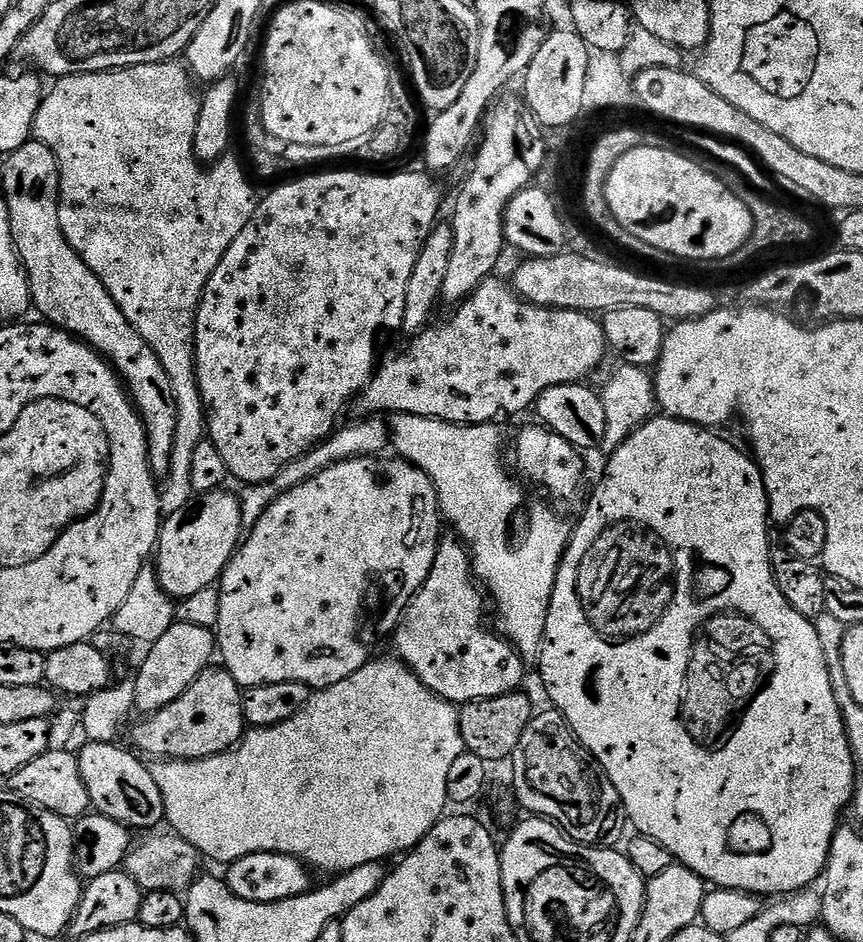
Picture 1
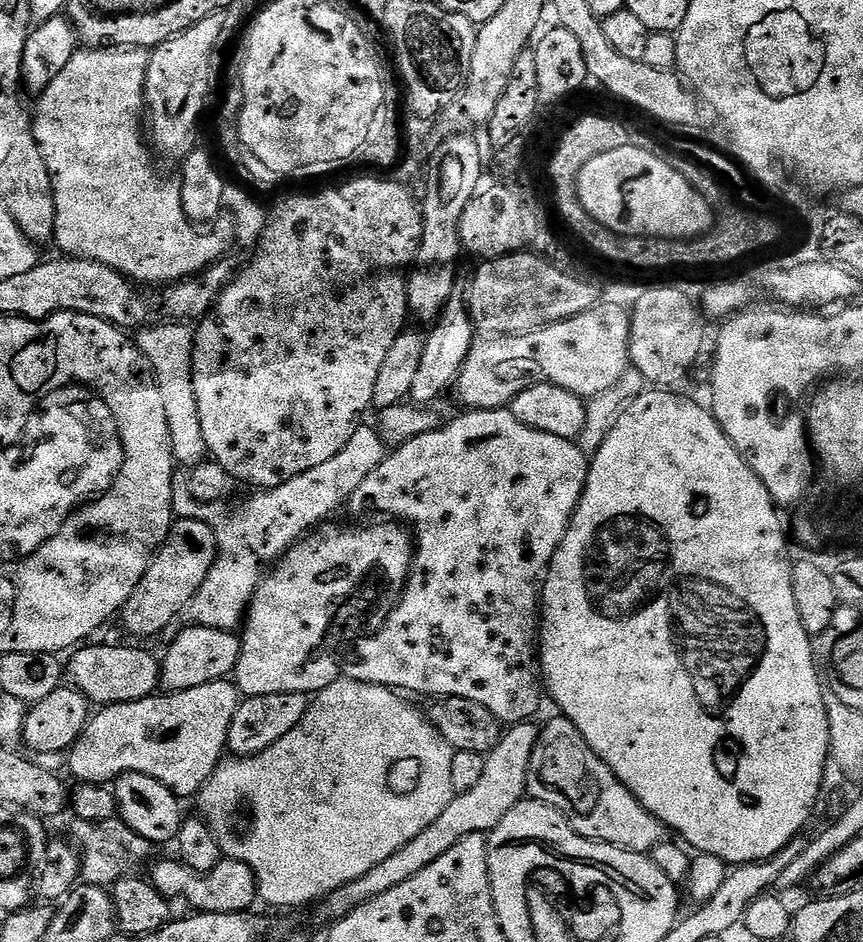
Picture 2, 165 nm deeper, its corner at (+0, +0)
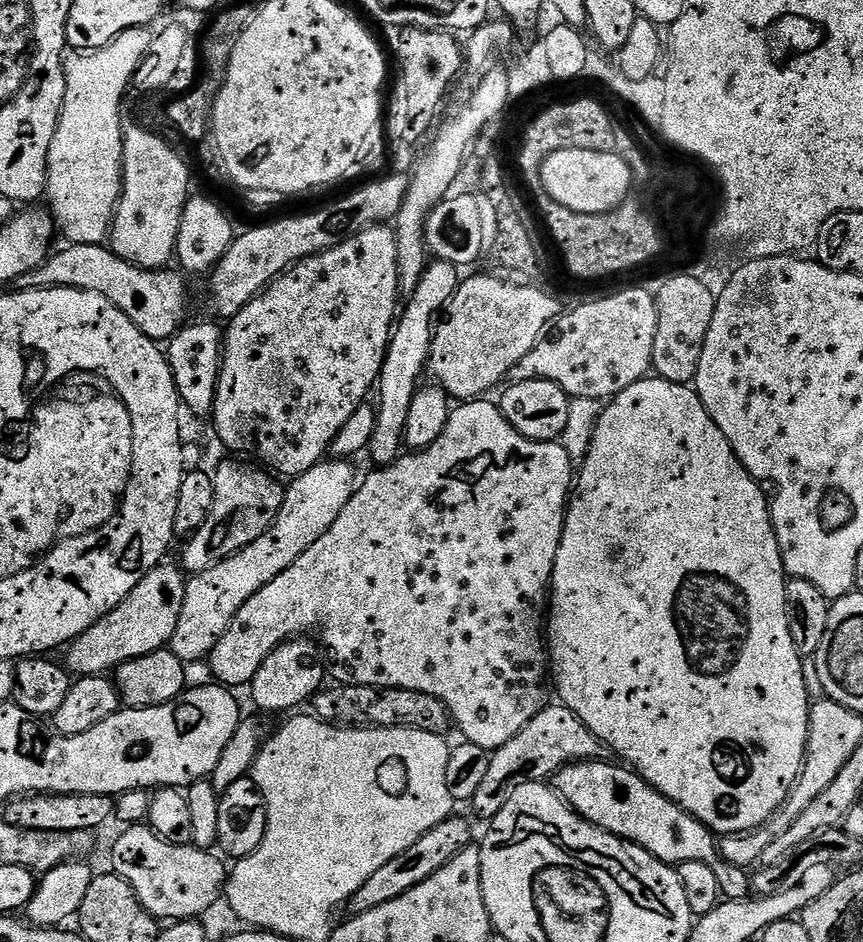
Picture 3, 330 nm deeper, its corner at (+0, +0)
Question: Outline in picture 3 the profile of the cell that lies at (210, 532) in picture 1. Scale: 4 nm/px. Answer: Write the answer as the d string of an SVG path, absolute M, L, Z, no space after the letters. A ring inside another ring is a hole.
M161 562L154 570L145 572L142 582L138 582L110 614L94 622L90 630L67 645L66 667L73 677L103 676L119 664L171 645L174 626L178 626L178 614L182 614L182 598L186 598L188 581L176 564L168 563Z

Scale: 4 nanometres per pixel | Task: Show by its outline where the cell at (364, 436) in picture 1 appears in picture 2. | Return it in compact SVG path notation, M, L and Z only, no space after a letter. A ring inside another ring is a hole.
M361 426L350 434L350 442L329 458L327 462L321 462L314 466L314 470L306 470L290 482L282 482L282 486L265 488L257 491L256 496L249 498L245 504L240 504L236 509L231 508L231 503L221 502L218 504L196 504L194 510L195 519L206 522L216 532L216 557L210 566L210 574L206 574L206 582L198 586L198 594L188 603L186 609L187 623L197 628L213 628L214 630L226 630L227 632L239 629L251 604L256 587L263 582L266 573L275 565L281 556L285 556L298 541L304 539L321 524L331 521L332 516L340 507L351 501L354 490L362 486L366 477L378 470L386 455L386 445L375 427Z

